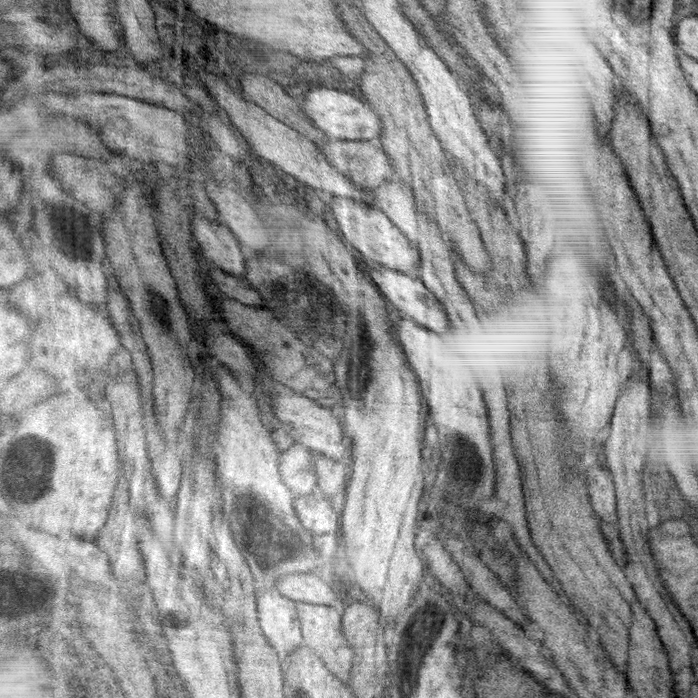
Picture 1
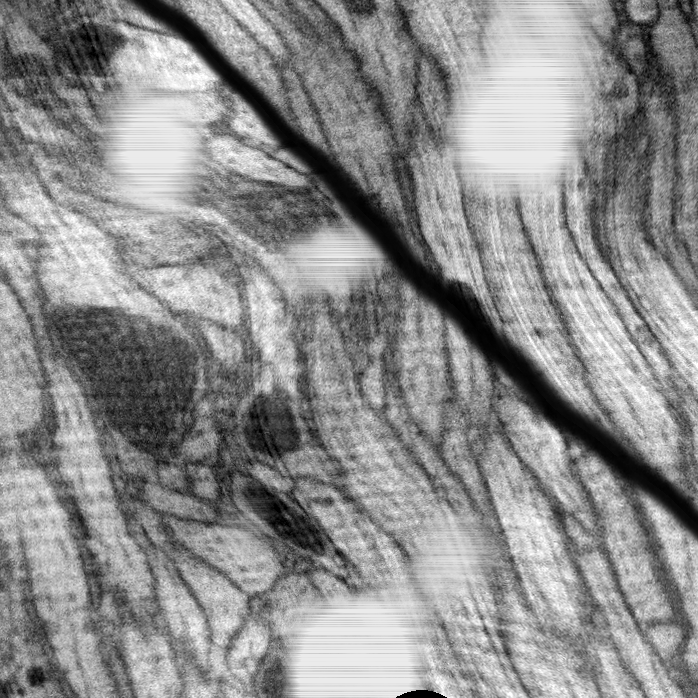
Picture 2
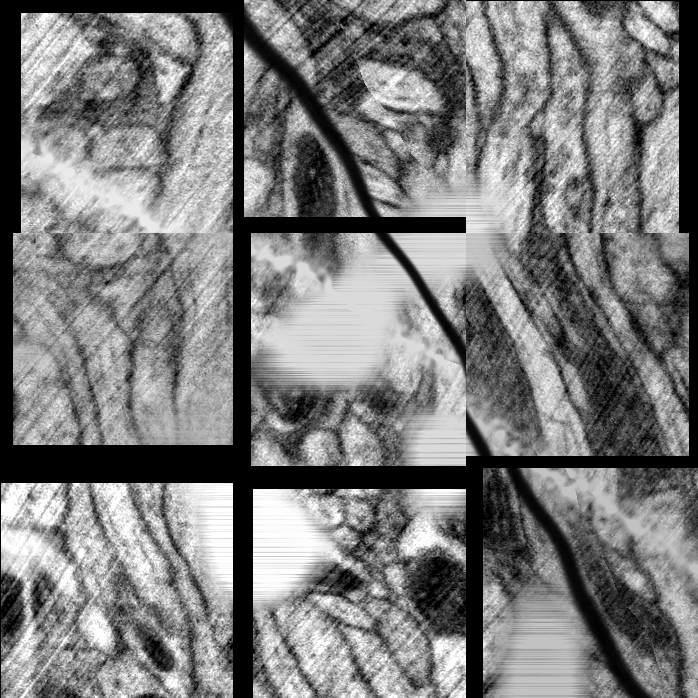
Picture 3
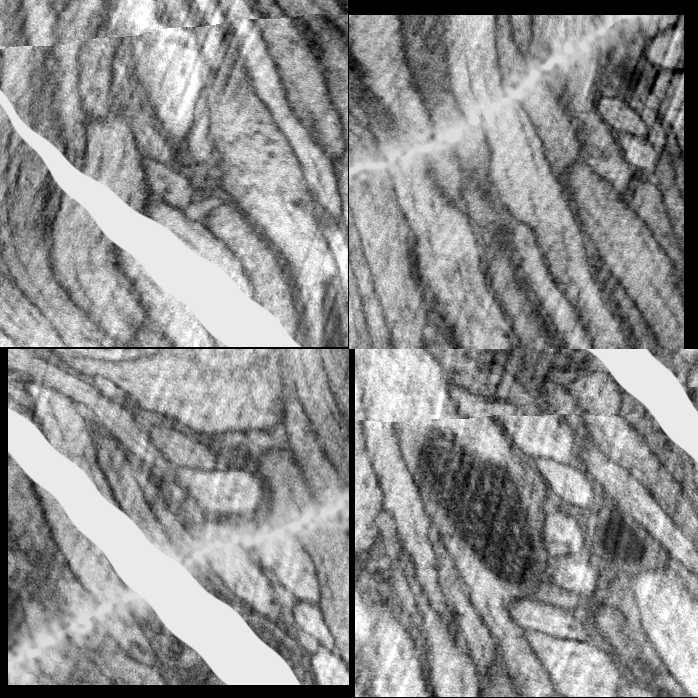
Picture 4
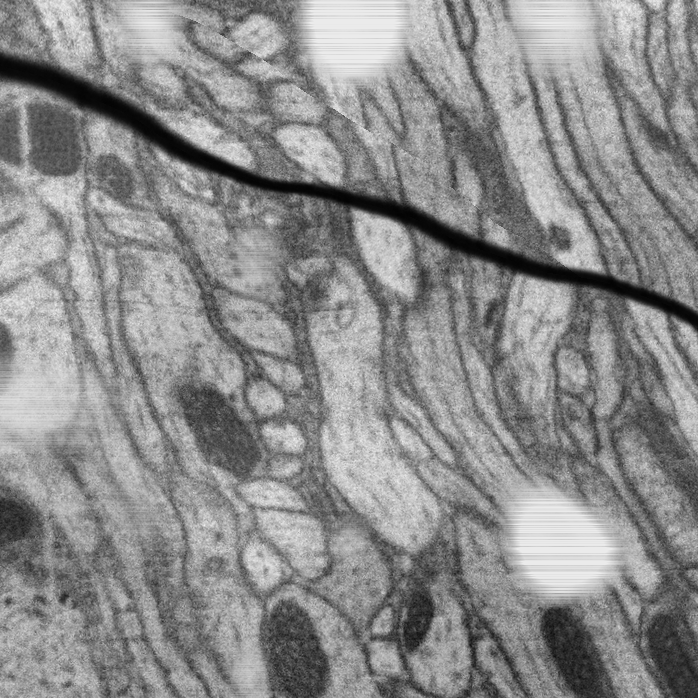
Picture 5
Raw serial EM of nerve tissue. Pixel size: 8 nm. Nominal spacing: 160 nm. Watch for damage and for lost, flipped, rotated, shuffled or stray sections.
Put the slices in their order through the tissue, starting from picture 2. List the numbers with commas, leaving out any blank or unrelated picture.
2, 4, 5, 1, 3

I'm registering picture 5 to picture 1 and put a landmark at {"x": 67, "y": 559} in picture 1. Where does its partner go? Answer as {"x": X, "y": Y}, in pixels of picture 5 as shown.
{"x": 48, "y": 477}

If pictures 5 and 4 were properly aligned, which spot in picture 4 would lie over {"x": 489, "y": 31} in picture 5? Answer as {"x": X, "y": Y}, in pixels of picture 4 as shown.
{"x": 482, "y": 164}

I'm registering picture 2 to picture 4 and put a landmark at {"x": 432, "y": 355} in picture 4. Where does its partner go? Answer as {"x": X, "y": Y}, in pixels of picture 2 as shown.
{"x": 143, "y": 248}

